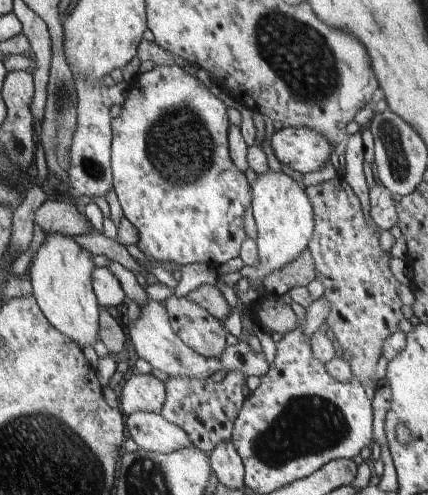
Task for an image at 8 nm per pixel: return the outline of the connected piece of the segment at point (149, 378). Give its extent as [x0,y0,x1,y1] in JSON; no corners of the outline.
[121,373,167,415]

